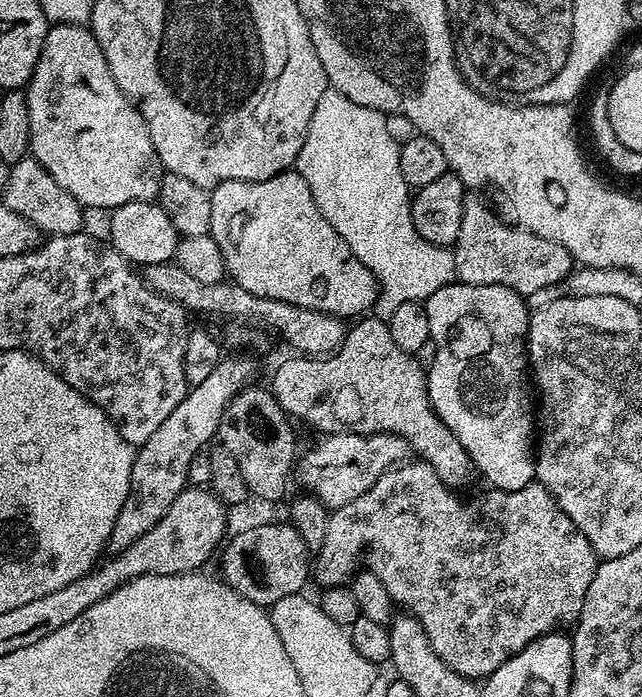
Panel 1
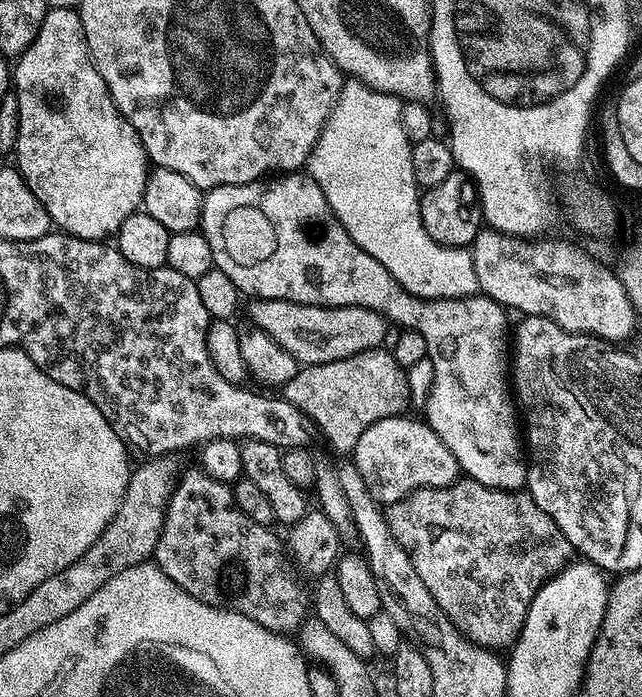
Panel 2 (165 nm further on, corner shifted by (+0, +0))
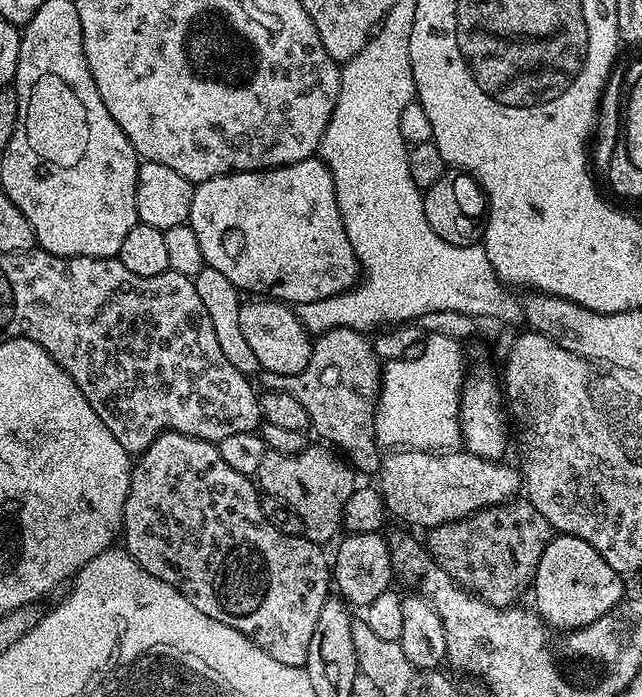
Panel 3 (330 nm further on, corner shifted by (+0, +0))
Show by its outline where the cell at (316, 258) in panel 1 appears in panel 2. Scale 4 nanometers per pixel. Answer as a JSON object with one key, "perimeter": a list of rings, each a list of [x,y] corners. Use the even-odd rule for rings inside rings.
{"perimeter":[[[300,170],[261,178],[249,184],[227,184],[207,189],[200,223],[206,242],[210,242],[215,267],[220,268],[245,297],[278,298],[327,308],[362,306],[377,312],[389,325],[422,334],[422,338],[426,338],[426,358],[432,364],[432,385],[428,399],[422,404],[427,424],[438,438],[442,438],[442,442],[446,442],[450,454],[454,454],[460,464],[460,472],[467,479],[497,490],[525,487],[528,464],[522,447],[518,404],[510,383],[510,324],[508,328],[509,313],[503,304],[483,294],[445,300],[423,300],[410,294],[393,278],[390,270],[378,262],[378,258],[370,258],[370,254],[350,238],[326,202],[326,194],[322,194],[318,182]]]}

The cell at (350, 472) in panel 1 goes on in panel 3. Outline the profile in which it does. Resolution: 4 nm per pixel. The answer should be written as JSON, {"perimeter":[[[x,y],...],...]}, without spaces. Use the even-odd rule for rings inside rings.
{"perimeter":[[[392,450],[387,453],[384,465],[380,468],[378,491],[384,498],[385,509],[400,520],[405,520],[413,529],[431,530],[439,524],[460,520],[463,516],[474,514],[495,504],[506,504],[521,491],[522,476],[508,462],[497,462],[478,458],[467,450],[445,450],[443,452],[414,452],[411,450]]]}

